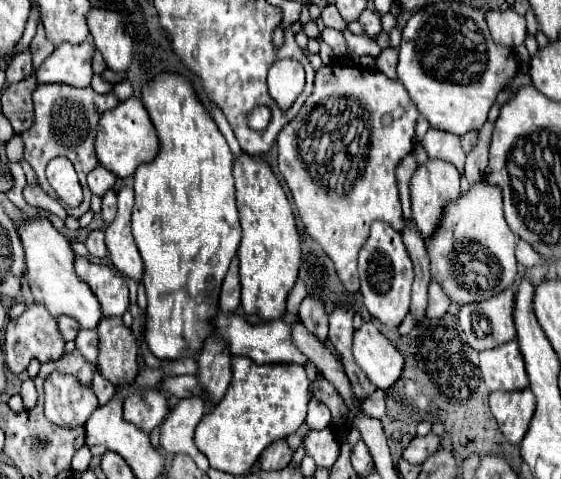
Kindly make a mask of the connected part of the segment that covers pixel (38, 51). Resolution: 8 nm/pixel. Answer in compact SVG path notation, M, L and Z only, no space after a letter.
M42 23L38 25L36 37L34 37L34 41L32 41L30 49L32 49L32 57L34 57L34 69L38 69L38 67L42 65L42 61L44 61L48 55L52 55L52 53L54 53L54 49L56 49L56 47L46 39Z

